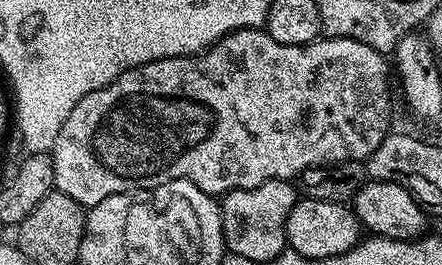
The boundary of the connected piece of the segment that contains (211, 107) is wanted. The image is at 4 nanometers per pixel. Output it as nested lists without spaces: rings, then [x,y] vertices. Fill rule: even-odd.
[[[242,28],[230,32],[197,56],[178,56],[145,62],[141,66],[125,70],[125,74],[121,74],[101,90],[85,94],[85,98],[81,98],[81,102],[73,106],[69,118],[65,118],[57,134],[54,148],[49,153],[53,162],[55,188],[73,198],[73,202],[82,204],[84,209],[90,210],[94,204],[113,194],[137,192],[141,188],[156,188],[170,180],[188,180],[202,192],[219,198],[225,192],[232,192],[234,188],[252,188],[270,180],[294,181],[305,169],[313,166],[344,164],[347,160],[366,161],[367,157],[373,154],[373,150],[381,146],[381,142],[393,128],[391,84],[387,81],[387,64],[389,68],[389,60],[384,53],[373,50],[373,46],[365,46],[365,42],[357,42],[353,38],[332,36],[320,38],[311,44],[285,46],[281,42],[273,42],[273,38],[263,28]]]

